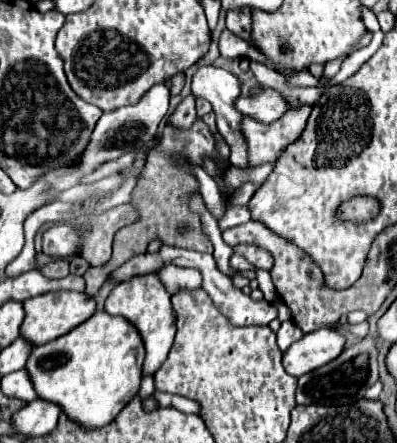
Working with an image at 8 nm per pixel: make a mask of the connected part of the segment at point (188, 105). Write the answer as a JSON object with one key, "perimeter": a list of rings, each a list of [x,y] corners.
{"perimeter":[[[193,94],[183,98],[183,102],[175,108],[175,112],[171,112],[167,116],[167,124],[173,128],[179,128],[179,130],[191,128],[191,124],[195,120],[197,120],[197,114],[195,114],[195,96]]]}

